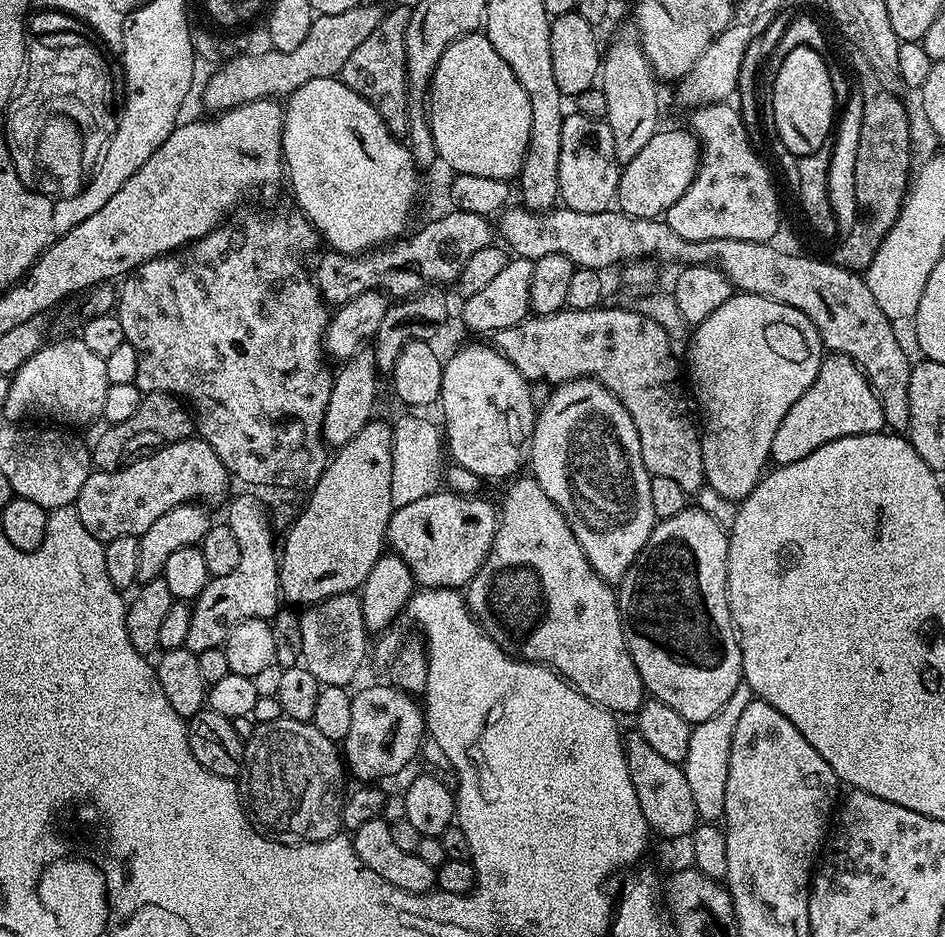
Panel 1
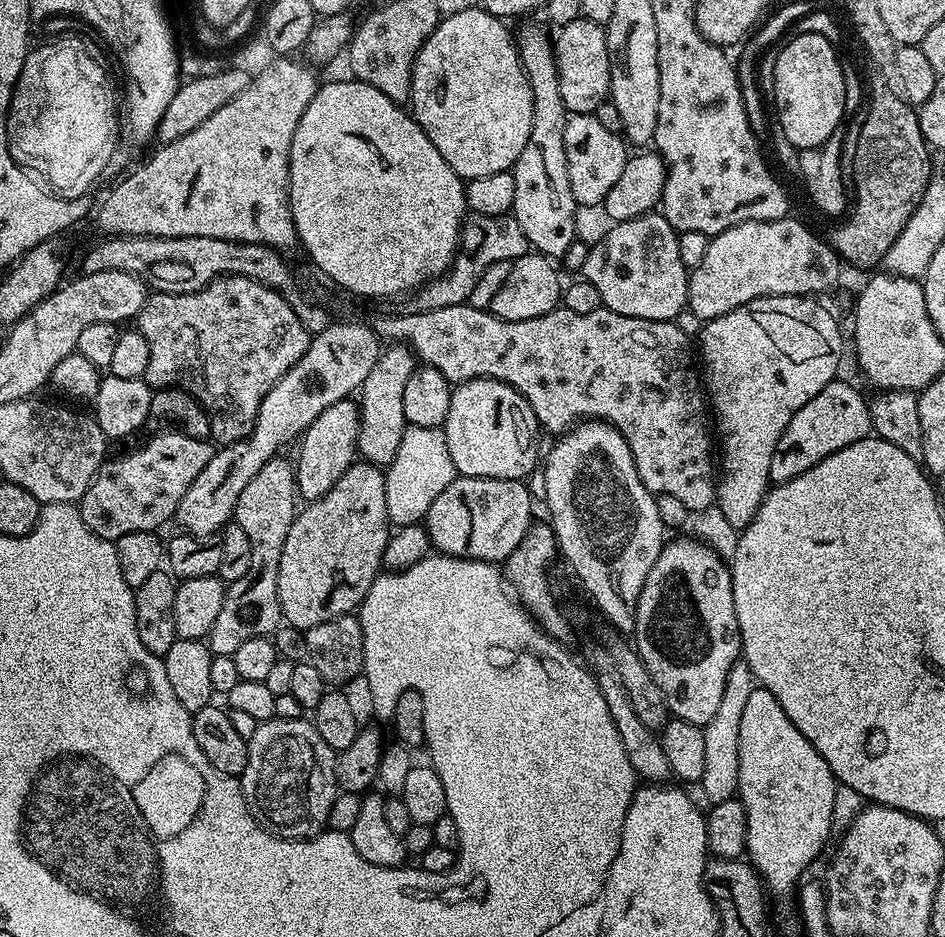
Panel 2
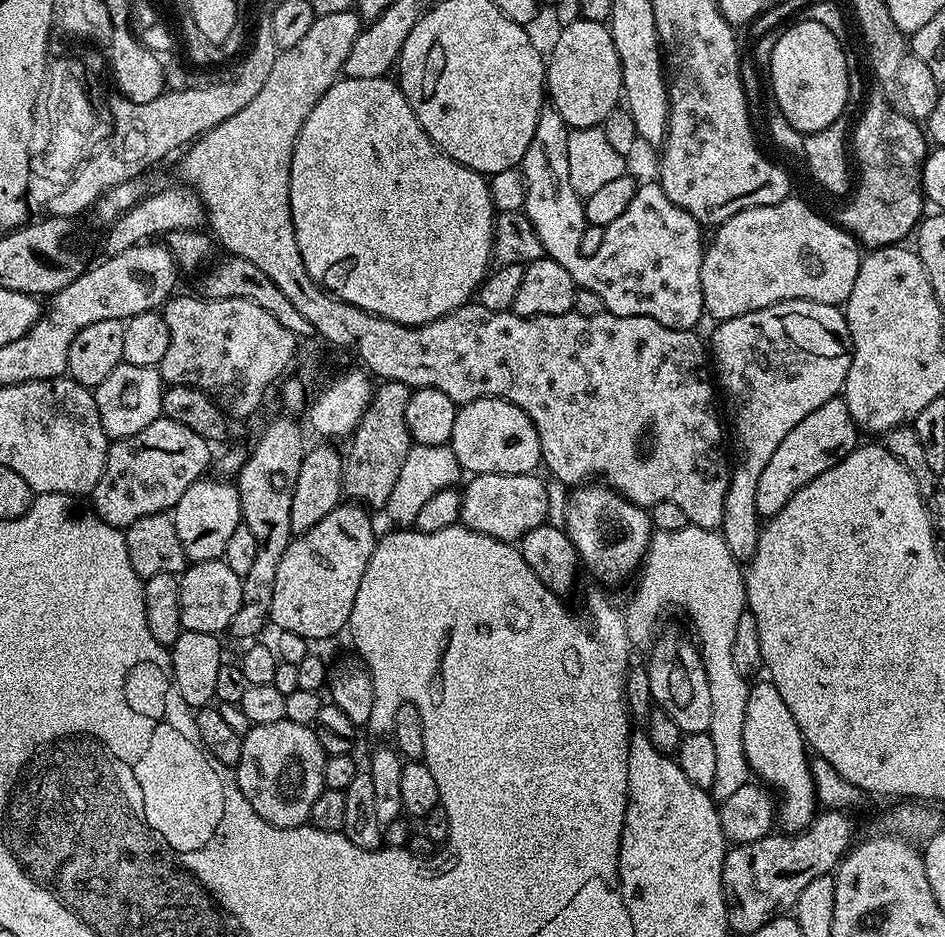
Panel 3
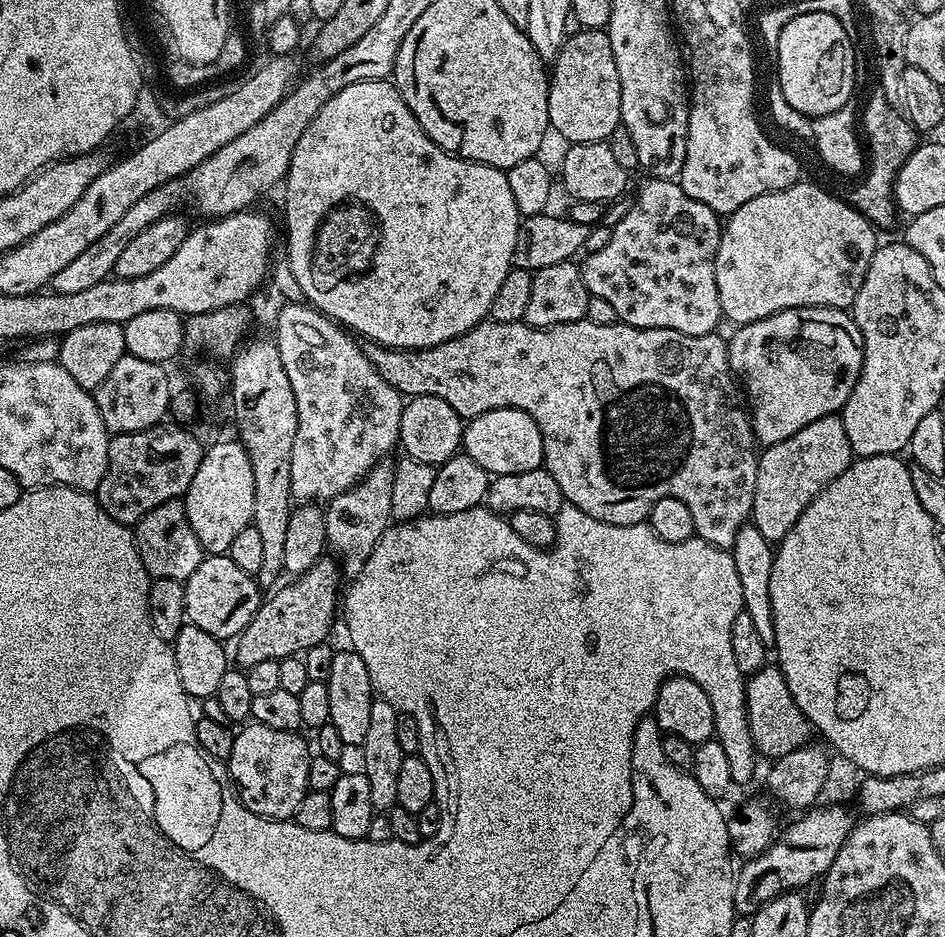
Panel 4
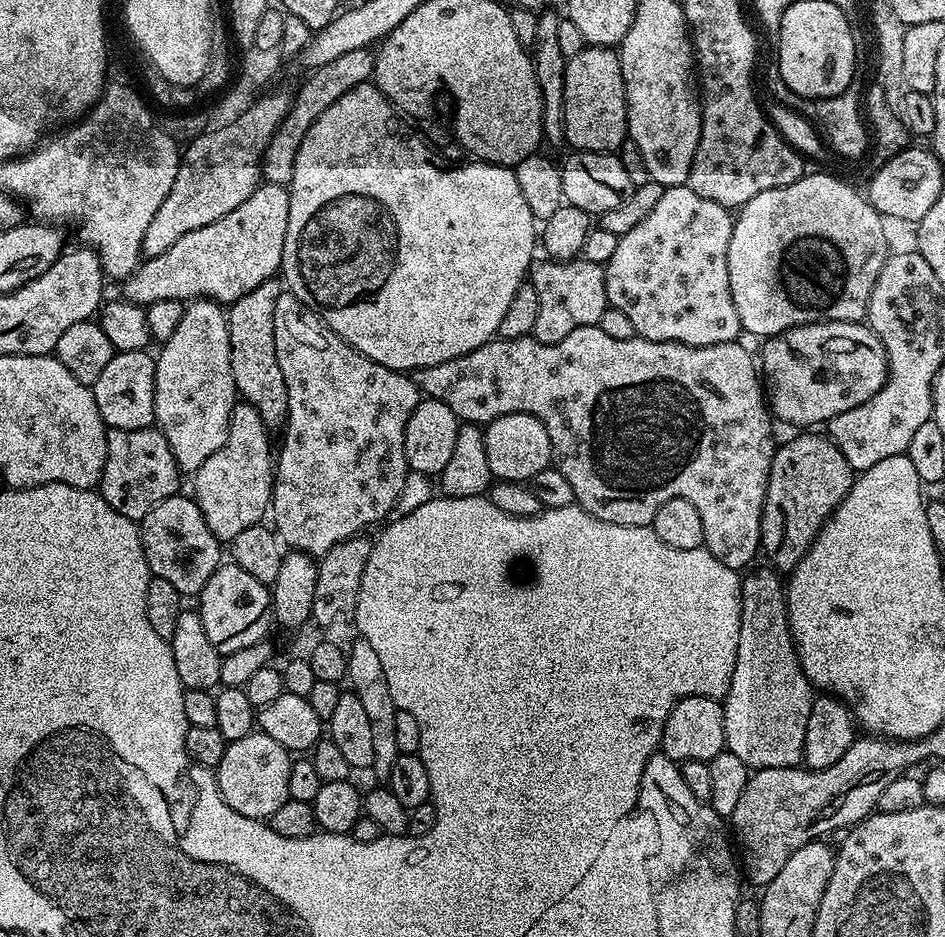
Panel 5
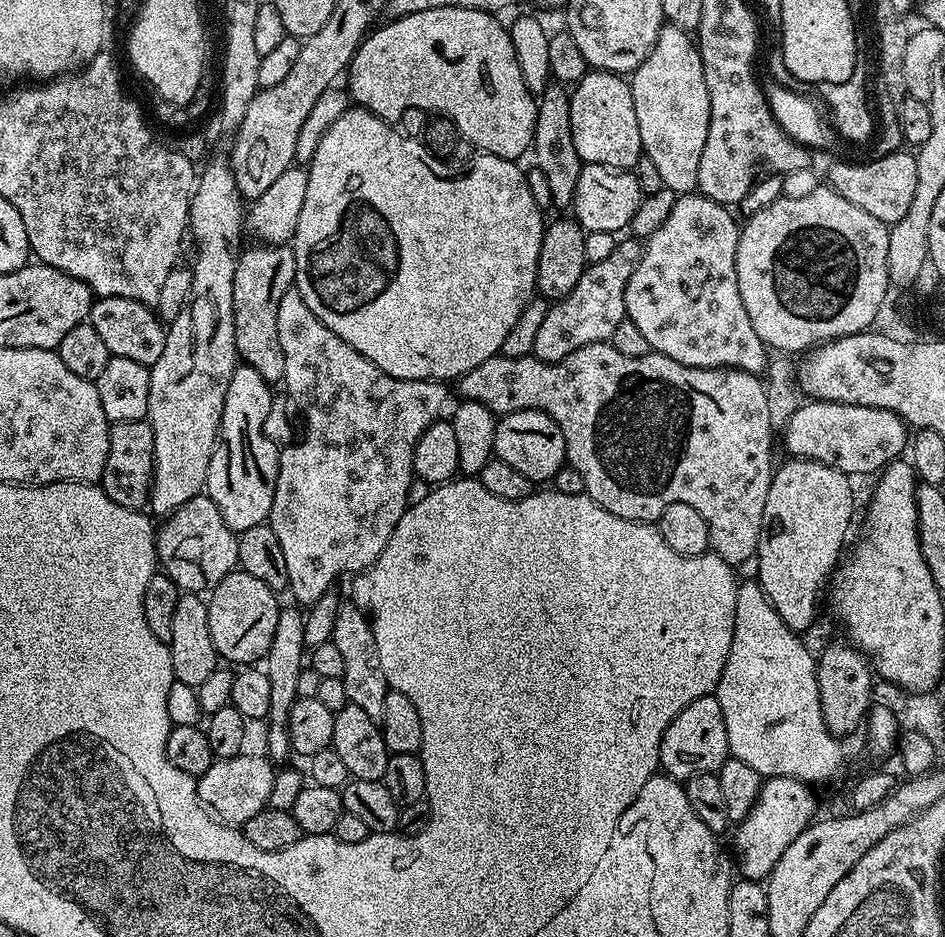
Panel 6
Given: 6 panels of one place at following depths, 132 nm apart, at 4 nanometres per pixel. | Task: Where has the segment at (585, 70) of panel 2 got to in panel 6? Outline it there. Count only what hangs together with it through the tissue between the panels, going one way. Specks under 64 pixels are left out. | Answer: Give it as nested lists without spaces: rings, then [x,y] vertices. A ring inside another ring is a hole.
[[[589,70],[570,92],[570,130],[574,134],[574,150],[578,150],[578,158],[584,164],[635,169],[644,147],[642,134],[638,134],[631,83],[619,72]]]

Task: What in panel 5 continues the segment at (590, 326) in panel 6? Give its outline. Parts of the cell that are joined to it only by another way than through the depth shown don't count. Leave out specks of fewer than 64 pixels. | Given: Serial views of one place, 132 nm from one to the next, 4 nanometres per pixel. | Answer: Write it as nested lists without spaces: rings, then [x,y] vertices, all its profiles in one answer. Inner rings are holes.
[[[583,258],[564,261],[537,259],[530,269],[530,282],[538,290],[538,318],[532,335],[543,344],[562,342],[566,334],[582,326],[599,325],[602,314],[610,306],[606,298],[604,265]]]

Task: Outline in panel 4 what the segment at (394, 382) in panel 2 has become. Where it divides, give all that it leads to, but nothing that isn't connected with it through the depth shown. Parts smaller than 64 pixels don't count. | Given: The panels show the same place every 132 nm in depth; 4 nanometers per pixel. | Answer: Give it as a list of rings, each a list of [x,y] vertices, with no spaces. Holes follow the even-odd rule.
[[[388,462],[375,464],[374,467],[348,491],[344,491],[327,503],[326,543],[329,551],[334,553],[341,573],[351,580],[361,573],[366,560],[377,545],[378,538],[390,527],[392,522],[392,488],[395,467]]]

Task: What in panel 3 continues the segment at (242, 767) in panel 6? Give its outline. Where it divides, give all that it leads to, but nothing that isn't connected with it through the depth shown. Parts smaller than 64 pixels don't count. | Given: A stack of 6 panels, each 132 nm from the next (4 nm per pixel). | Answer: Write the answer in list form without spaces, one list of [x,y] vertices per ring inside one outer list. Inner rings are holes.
[[[283,720],[269,724],[257,724],[244,735],[242,758],[234,766],[236,781],[246,794],[250,806],[268,824],[279,828],[299,828],[309,823],[308,815],[314,802],[324,791],[324,762],[326,753],[318,742],[315,731],[306,726],[298,726],[298,722]]]

